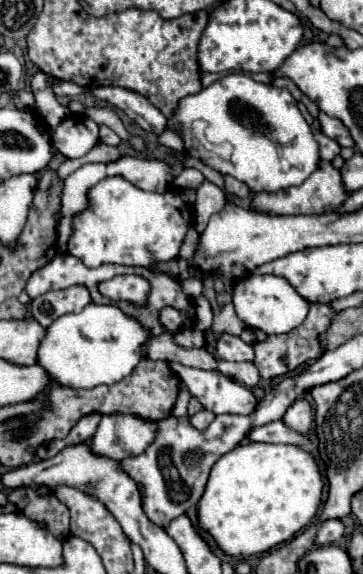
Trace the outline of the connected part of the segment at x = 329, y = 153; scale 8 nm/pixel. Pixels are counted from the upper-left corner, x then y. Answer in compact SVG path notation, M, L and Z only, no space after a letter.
M322 132L316 134L316 142L320 144L320 160L332 160L334 156L340 154L340 146L336 140L324 136Z

